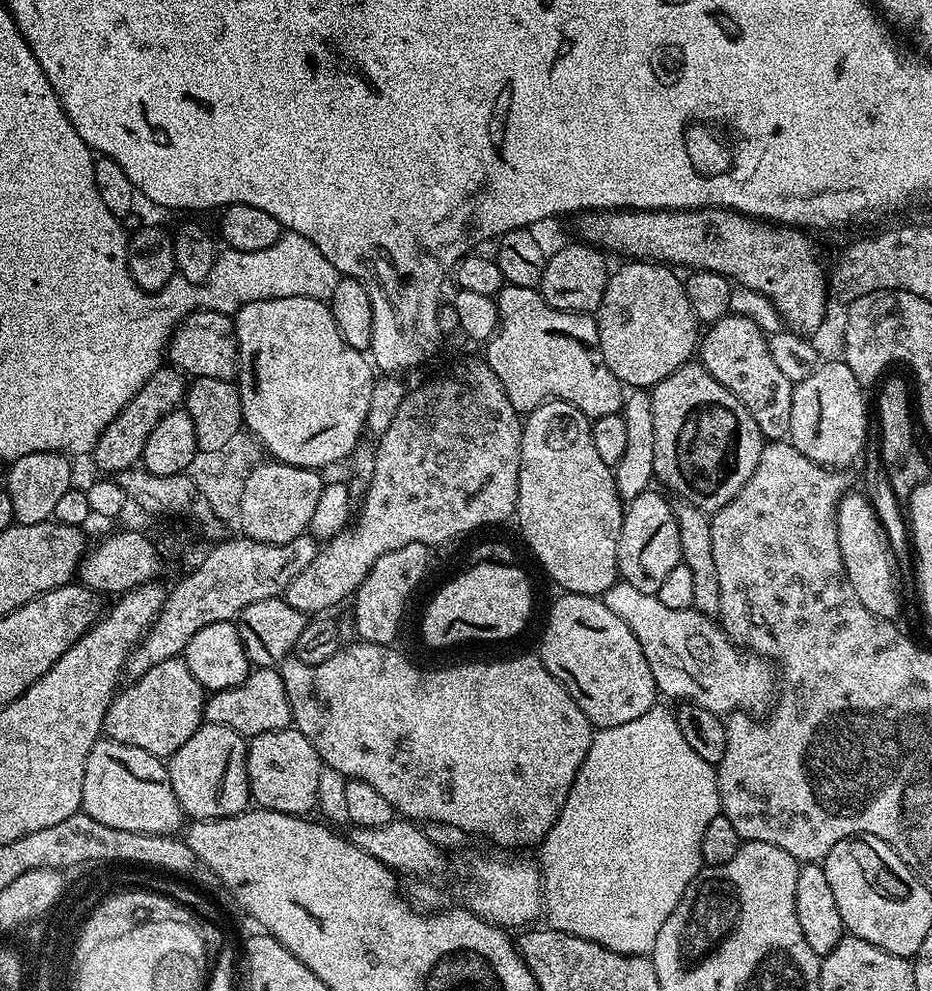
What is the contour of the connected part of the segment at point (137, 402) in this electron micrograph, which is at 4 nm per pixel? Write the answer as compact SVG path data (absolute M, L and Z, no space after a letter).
M161 366L148 379L146 386L142 386L142 390L138 390L138 394L130 398L130 402L123 412L116 415L114 422L110 422L110 426L102 430L98 442L93 446L90 459L104 471L101 473L115 474L133 467L144 455L146 438L150 438L150 430L154 430L154 426L158 426L158 422L162 422L166 414L185 403L185 391L184 373L171 366Z

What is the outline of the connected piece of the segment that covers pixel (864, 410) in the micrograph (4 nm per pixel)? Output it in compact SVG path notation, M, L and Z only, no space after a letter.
M843 359L827 360L819 363L808 378L802 378L794 384L787 439L799 452L806 454L806 458L818 462L822 467L844 470L849 467L847 464L852 464L855 460L857 463L861 459L868 440L870 400L868 402L864 397L866 388L859 384L858 378L854 378L854 370L850 370L850 366L844 363Z

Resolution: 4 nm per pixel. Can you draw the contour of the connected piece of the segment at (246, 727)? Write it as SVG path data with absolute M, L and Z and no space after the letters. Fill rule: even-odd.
M257 667L249 671L248 677L238 686L211 693L204 702L204 720L218 726L230 726L230 730L245 738L289 727L292 707L279 671L275 667Z

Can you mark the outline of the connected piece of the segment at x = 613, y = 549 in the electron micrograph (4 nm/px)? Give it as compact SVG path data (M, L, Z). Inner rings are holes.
M549 399L537 408L527 413L522 427L522 446L520 447L520 481L518 482L518 498L516 499L515 519L520 519L520 532L524 535L524 540L528 543L530 551L536 555L538 563L544 567L544 572L560 587L565 593L573 592L583 596L603 597L606 590L610 590L612 585L617 583L620 567L618 566L618 542L622 534L622 522L624 521L625 501L620 499L616 489L616 477L613 469L606 462L602 462L602 457L598 455L598 449L594 446L592 437L592 425L587 416L582 414L582 410L575 408L570 402L565 400Z

